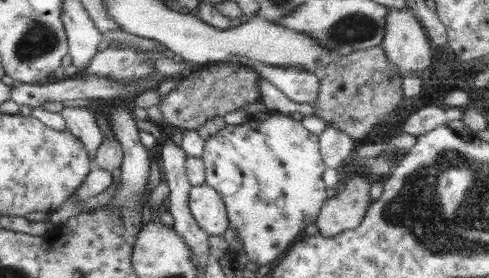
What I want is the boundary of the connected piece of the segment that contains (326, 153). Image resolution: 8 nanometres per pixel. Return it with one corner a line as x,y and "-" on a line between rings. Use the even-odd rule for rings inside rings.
325,127
317,136
317,144
320,145
321,159
326,168
337,170
355,149
355,143
342,131
334,127

